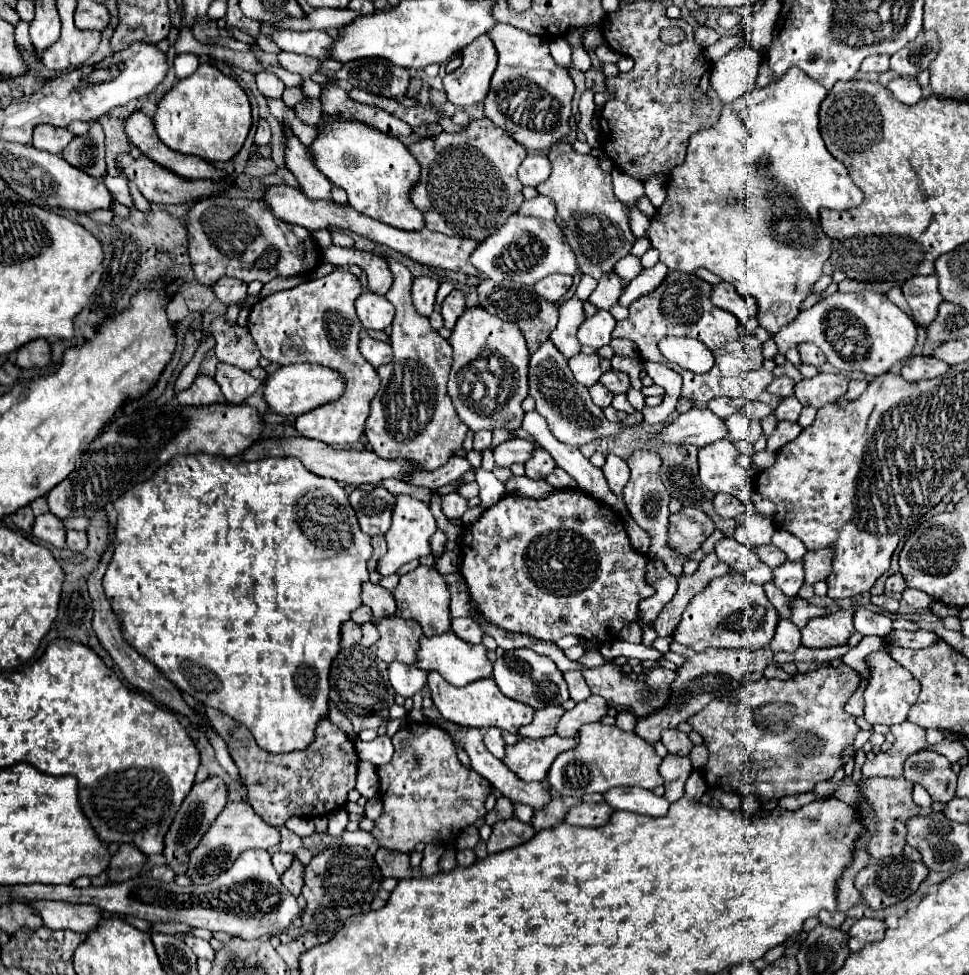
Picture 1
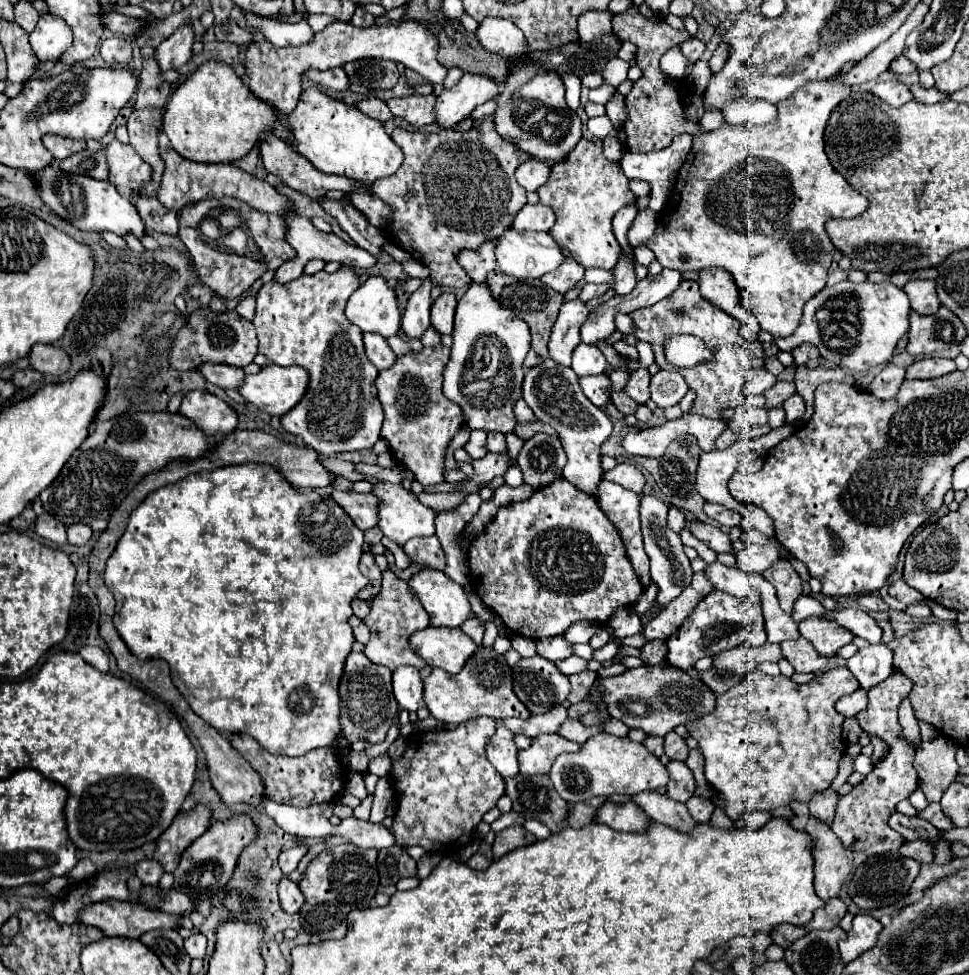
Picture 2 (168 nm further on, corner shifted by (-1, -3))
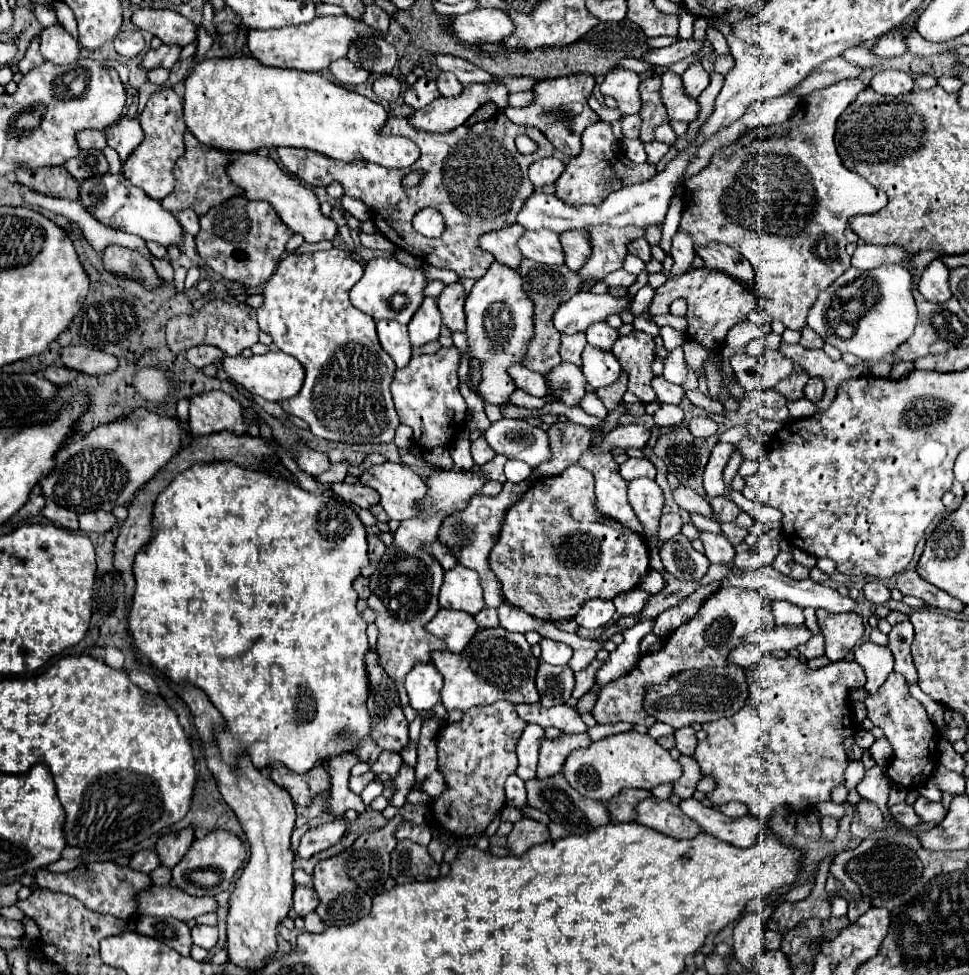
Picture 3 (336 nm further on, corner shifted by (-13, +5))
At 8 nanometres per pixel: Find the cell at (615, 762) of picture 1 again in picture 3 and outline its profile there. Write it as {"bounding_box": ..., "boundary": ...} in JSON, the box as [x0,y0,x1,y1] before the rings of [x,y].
{"bounding_box":[563,730,681,802],"boundary":[[[635,730],[619,736],[611,736],[593,742],[587,748],[579,748],[569,754],[563,776],[571,788],[579,794],[607,802],[625,788],[645,788],[653,790],[659,784],[671,784],[681,776],[681,764],[671,758],[669,750],[661,748],[649,734],[639,734]]]}

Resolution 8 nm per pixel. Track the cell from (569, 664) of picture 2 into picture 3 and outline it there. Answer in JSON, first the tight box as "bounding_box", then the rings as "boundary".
{"bounding_box":[541,638,573,664],"boundary":[[[551,638],[541,640],[541,650],[543,650],[541,660],[547,664],[569,664],[573,656],[573,650],[567,644],[551,640]]]}

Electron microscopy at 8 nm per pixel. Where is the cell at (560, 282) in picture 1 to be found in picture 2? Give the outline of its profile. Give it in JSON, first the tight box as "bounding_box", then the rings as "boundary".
{"bounding_box":[541,258,585,294],"boundary":[[[567,258],[555,272],[545,274],[541,282],[559,294],[565,294],[579,282],[579,278],[583,278],[583,272],[585,268],[579,262],[575,262],[573,258]]]}

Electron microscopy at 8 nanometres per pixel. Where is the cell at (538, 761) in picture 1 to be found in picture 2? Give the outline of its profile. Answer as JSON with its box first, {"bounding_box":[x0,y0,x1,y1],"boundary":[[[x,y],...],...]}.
{"bounding_box":[519,734,579,776],"boundary":[[[543,734],[531,740],[531,746],[519,750],[519,772],[533,776],[533,774],[547,774],[555,762],[555,758],[563,752],[579,752],[579,744],[561,738],[559,734]]]}

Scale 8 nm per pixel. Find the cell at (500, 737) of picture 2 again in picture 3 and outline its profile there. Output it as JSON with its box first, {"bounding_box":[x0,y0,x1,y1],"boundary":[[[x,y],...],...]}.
{"bounding_box":[517,724,545,780],"boundary":[[[527,724],[527,728],[523,730],[519,744],[517,744],[517,758],[519,758],[519,766],[517,766],[517,776],[523,780],[531,780],[535,778],[535,770],[537,770],[537,760],[539,760],[539,748],[541,742],[545,740],[545,732],[541,726],[535,724]]]}

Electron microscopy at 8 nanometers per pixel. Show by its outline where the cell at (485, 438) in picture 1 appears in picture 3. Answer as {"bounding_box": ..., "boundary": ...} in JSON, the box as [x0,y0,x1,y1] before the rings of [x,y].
{"bounding_box":[471,436,495,464],"boundary":[[[479,436],[475,442],[471,442],[471,456],[473,456],[475,464],[485,464],[495,456],[495,452],[489,448],[485,438]]]}

